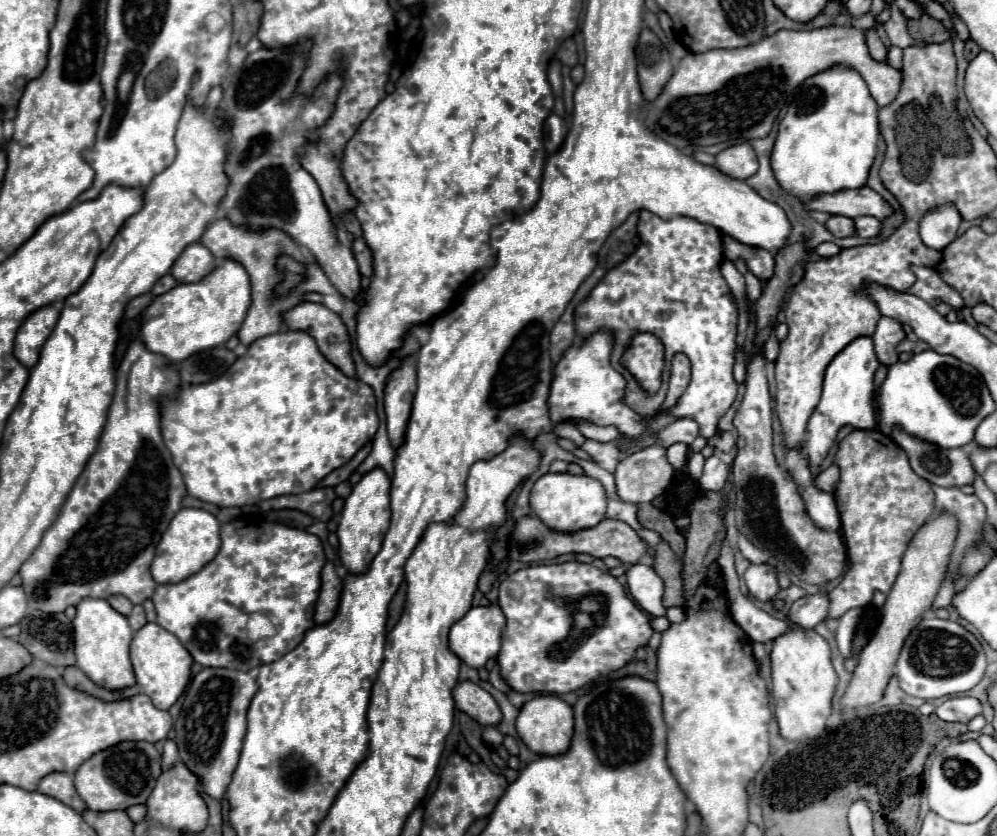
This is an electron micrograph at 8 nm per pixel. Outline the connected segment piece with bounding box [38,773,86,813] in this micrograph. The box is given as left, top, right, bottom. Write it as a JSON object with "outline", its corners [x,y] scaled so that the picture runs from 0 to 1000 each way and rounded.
{"outline":[[[50,925],[50,927],[46,927],[40,934],[38,946],[62,958],[64,963],[72,965],[78,972],[82,972],[86,968],[86,961],[82,961],[82,956],[78,956],[78,949],[74,946],[74,932],[68,925]]]}

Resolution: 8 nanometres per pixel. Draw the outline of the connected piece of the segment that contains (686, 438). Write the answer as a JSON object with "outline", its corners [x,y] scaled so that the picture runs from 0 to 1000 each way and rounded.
{"outline":[[[680,501],[674,508],[670,508],[666,516],[660,518],[660,528],[664,528],[664,532],[668,535],[680,528],[692,532],[700,520],[702,520],[702,511],[696,501]]]}

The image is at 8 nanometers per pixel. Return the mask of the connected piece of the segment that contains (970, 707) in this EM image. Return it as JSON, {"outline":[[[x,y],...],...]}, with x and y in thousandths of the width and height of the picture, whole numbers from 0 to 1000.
{"outline":[[[953,834],[943,846],[939,846],[939,855],[951,865],[971,865],[983,853],[983,839],[977,834]]]}

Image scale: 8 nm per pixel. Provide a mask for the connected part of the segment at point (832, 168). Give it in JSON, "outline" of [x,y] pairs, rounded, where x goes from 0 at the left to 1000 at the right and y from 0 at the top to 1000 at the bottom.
{"outline":[[[837,78],[820,90],[808,94],[790,128],[788,140],[782,145],[778,173],[774,181],[774,205],[780,219],[802,238],[812,238],[824,231],[839,231],[845,226],[867,224],[871,205],[879,188],[881,173],[881,126],[877,123],[871,102],[855,80]]]}

